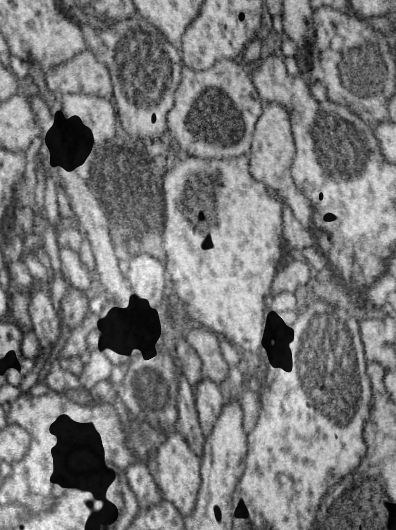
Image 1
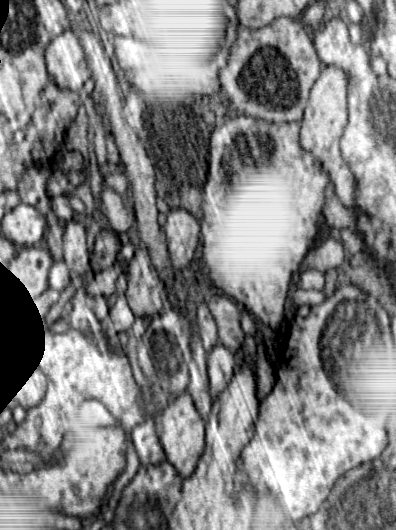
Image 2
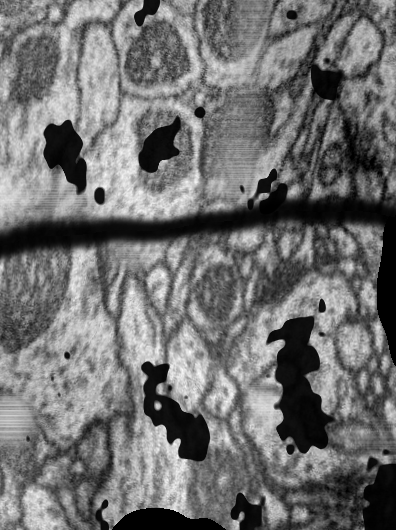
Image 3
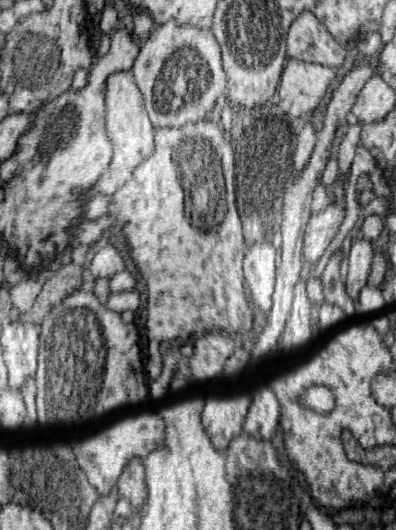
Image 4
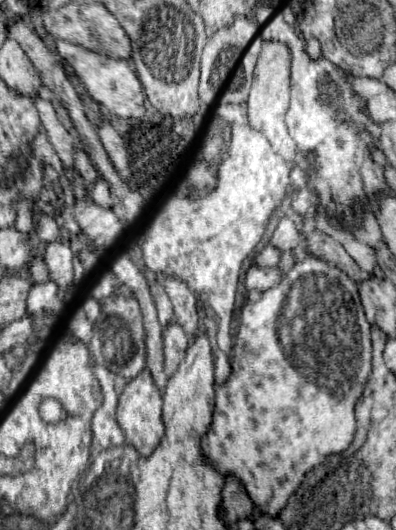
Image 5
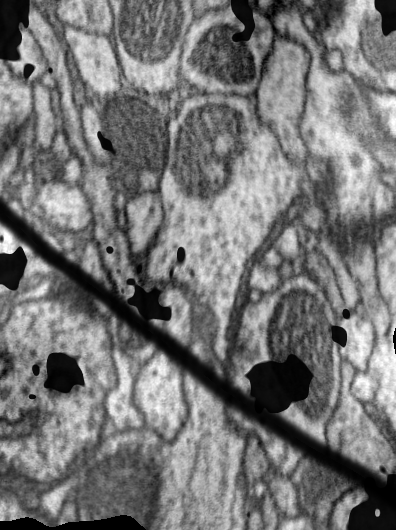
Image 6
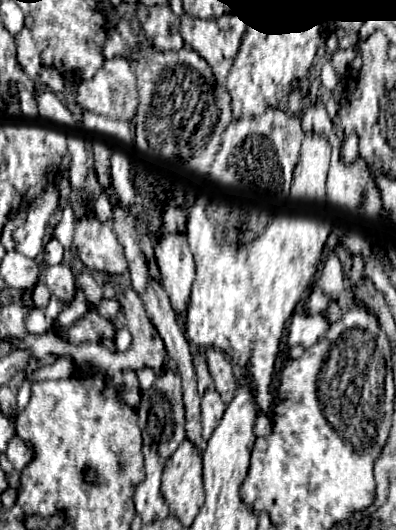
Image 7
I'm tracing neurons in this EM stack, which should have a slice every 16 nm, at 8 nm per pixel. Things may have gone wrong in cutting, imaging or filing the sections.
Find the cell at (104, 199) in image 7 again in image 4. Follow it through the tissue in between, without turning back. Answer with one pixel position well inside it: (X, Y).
(320, 199)

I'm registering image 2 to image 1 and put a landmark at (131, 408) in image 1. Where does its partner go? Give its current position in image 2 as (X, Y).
(145, 366)

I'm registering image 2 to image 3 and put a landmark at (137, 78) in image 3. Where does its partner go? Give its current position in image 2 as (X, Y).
(287, 105)

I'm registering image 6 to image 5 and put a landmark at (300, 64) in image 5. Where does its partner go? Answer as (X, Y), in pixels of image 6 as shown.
(318, 71)

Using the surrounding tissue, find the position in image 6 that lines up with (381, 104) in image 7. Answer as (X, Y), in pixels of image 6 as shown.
(363, 34)

